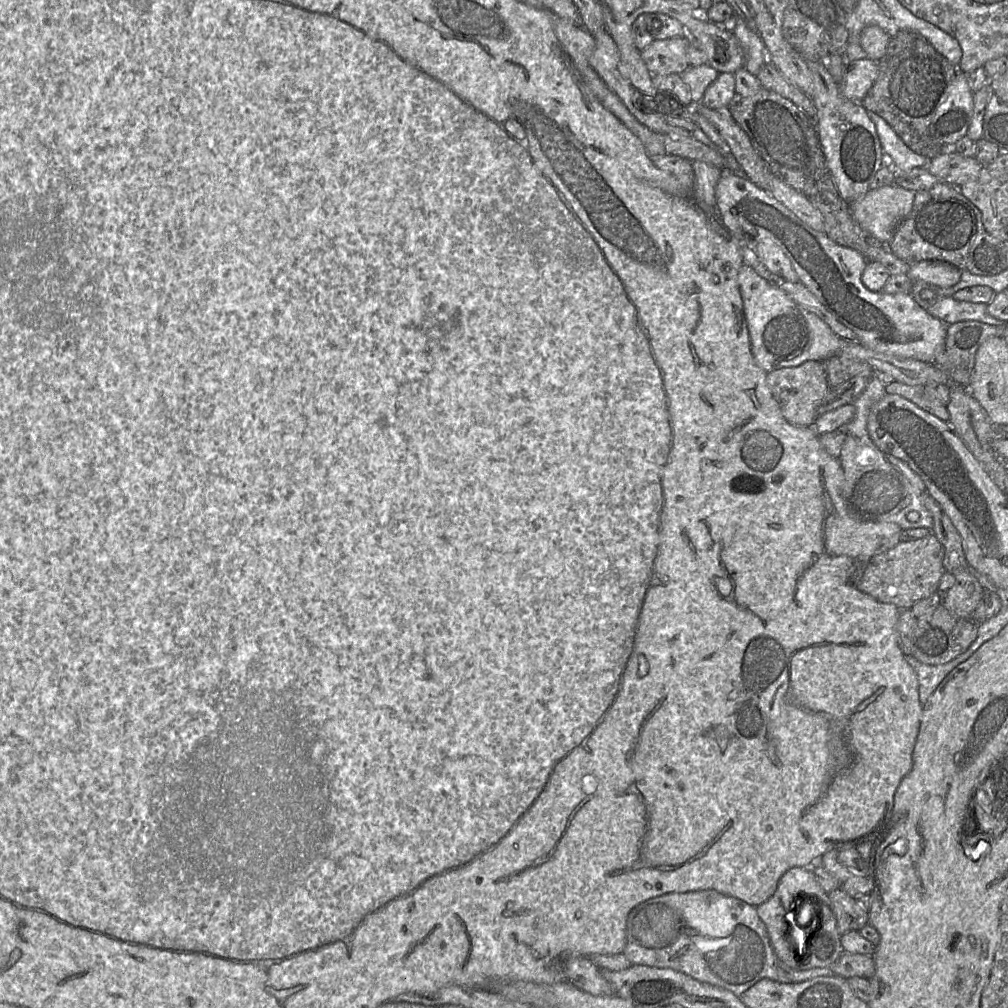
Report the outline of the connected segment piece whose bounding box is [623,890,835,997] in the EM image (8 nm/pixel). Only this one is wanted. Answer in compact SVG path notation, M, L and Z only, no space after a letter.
M715 890L668 893L650 898L629 913L623 954L631 965L669 968L741 996L758 981L769 978L780 983L798 983L815 977L835 975L829 967L796 970L781 962L771 946L765 924L755 906Z

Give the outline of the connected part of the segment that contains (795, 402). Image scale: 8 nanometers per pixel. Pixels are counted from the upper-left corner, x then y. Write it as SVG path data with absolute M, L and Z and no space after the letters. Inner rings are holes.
M809 360L796 367L772 370L767 372L766 376L784 418L797 426L813 427L818 408L830 390L823 361Z

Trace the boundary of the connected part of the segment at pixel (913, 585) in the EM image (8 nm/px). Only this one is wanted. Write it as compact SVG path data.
M929 535L913 541L901 541L895 547L874 556L867 565L857 588L879 602L891 603L900 610L930 597L938 590L943 566L943 547L937 537Z

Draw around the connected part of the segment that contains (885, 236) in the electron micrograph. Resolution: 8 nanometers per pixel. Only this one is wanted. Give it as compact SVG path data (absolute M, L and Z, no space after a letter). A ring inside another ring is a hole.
M891 184L869 189L850 208L863 229L889 244L898 224L912 211L915 194L913 190Z

